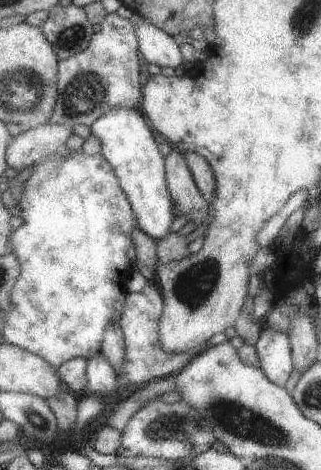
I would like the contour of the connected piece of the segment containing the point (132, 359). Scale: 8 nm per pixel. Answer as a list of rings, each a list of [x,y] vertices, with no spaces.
[[[147,283],[139,293],[129,293],[127,296],[127,308],[124,315],[121,316],[121,332],[125,347],[127,350],[127,362],[123,366],[123,376],[117,376],[119,387],[131,386],[133,384],[143,384],[149,380],[157,380],[157,378],[165,379],[165,376],[171,377],[180,372],[195,358],[204,352],[208,347],[229,342],[231,338],[223,333],[219,333],[211,339],[209,344],[203,344],[201,348],[195,350],[187,350],[187,352],[172,353],[160,341],[160,321],[164,315],[164,296],[159,284]]]

